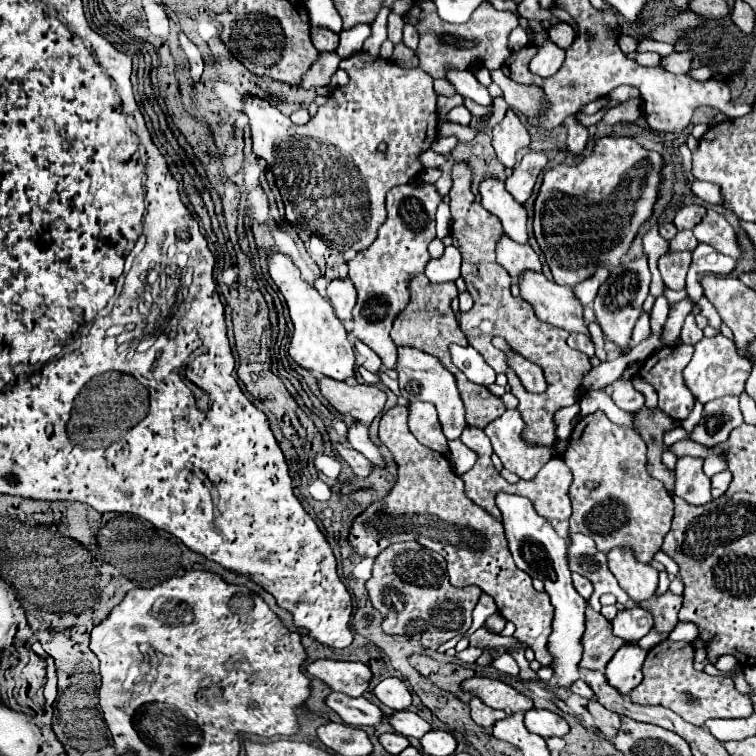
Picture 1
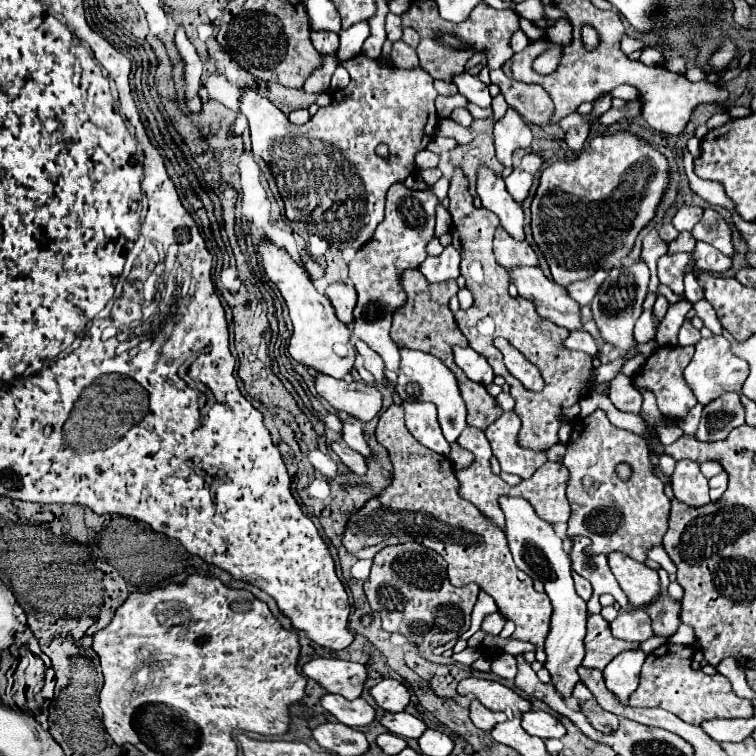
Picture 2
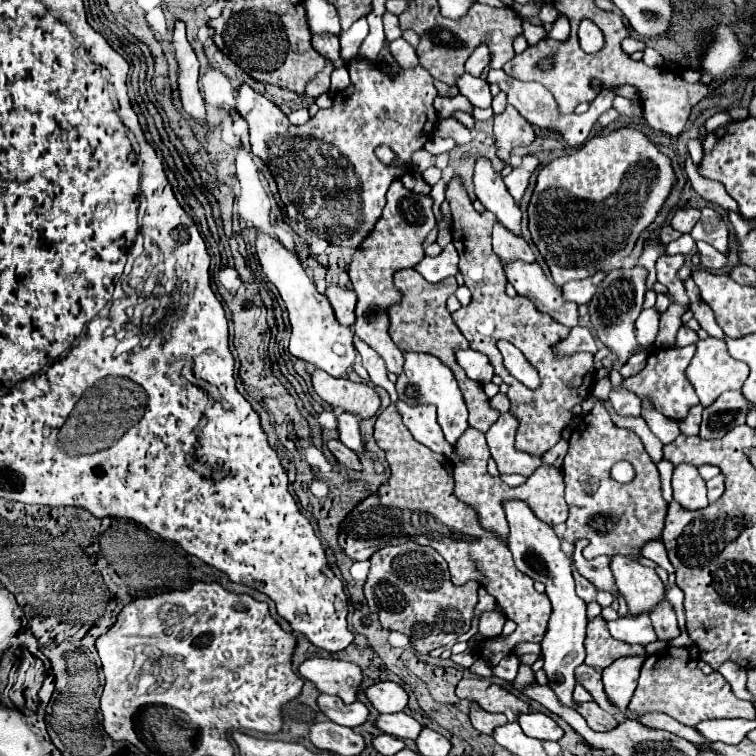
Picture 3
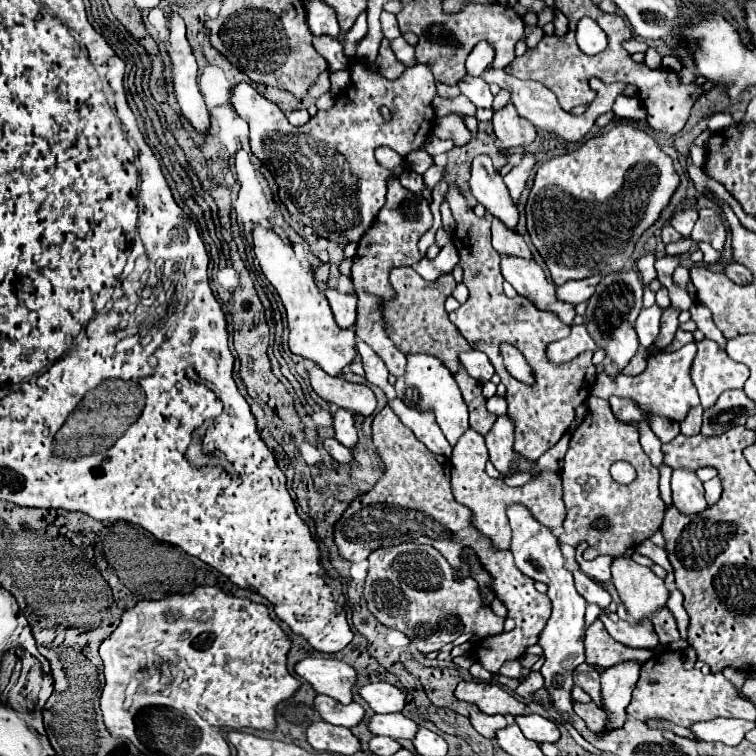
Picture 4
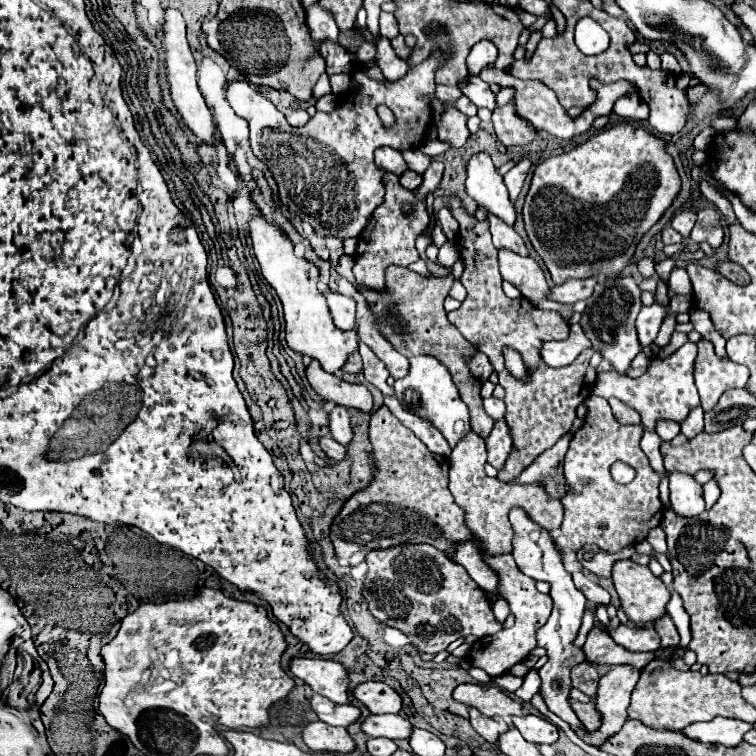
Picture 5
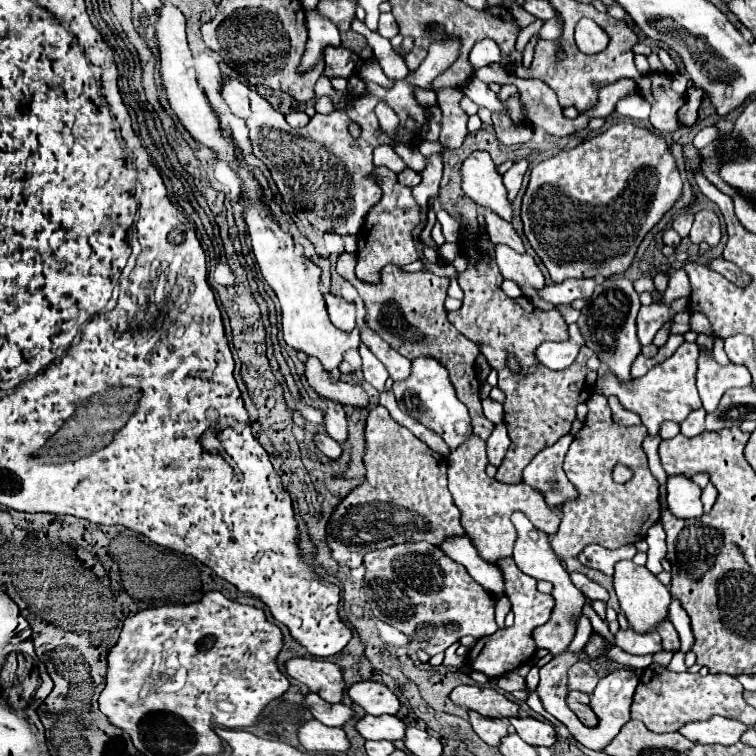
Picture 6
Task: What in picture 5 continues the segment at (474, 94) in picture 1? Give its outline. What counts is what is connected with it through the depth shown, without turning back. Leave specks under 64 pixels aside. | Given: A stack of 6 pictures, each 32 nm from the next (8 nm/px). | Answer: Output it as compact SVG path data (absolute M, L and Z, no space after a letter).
M466 76L464 82L460 82L460 90L464 96L468 96L478 108L488 108L488 110L496 110L496 102L494 102L494 94L488 88L488 84L484 80L480 80L478 76Z

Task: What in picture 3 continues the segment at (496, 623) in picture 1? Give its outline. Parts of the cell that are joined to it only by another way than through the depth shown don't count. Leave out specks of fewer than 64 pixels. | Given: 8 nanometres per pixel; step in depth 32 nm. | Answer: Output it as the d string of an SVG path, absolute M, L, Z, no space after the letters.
M495 611L486 612L482 616L482 636L484 638L496 638L496 636L500 636L504 622L506 622L506 616L502 616L502 614Z

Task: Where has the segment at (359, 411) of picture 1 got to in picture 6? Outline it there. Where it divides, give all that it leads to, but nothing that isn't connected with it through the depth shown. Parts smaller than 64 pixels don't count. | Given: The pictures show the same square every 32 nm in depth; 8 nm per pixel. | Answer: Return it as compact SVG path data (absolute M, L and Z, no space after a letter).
M308 358L306 362L306 378L308 384L322 396L332 402L338 402L342 406L354 406L354 408L368 408L370 398L366 390L360 384L346 384L338 376L332 376L320 366L318 358Z

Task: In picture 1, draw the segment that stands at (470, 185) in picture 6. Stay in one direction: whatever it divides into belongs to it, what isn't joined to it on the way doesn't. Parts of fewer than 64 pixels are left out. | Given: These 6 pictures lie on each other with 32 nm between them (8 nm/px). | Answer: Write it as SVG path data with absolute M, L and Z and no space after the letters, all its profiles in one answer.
M496 178L484 180L480 184L480 196L482 206L502 222L504 234L518 244L526 244L528 242L526 208L512 198L512 194L504 188L504 182Z

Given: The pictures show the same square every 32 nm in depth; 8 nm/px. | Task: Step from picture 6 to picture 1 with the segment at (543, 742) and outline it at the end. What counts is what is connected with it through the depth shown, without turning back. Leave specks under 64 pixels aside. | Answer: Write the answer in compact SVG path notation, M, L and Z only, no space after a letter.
M528 710L524 716L524 724L528 726L528 730L540 734L542 738L566 736L570 730L568 722L560 714L550 710Z

